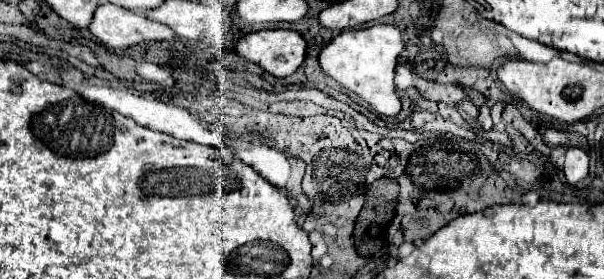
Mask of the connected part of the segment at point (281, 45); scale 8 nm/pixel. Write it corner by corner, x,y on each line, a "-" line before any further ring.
260,30
240,36
232,52
260,64
272,76
284,78
304,62
306,42
294,30

